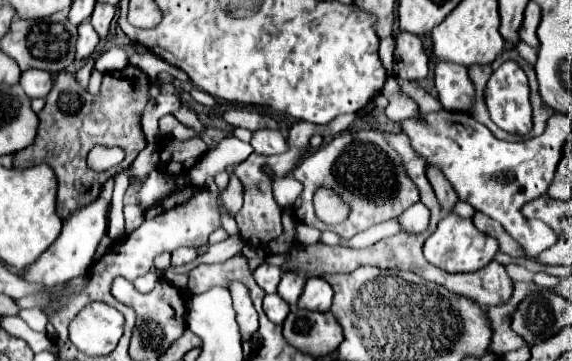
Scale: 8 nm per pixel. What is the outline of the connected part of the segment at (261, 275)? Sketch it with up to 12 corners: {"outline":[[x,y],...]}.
{"outline":[[261,264],[253,272],[267,294],[277,292],[281,268]]}

